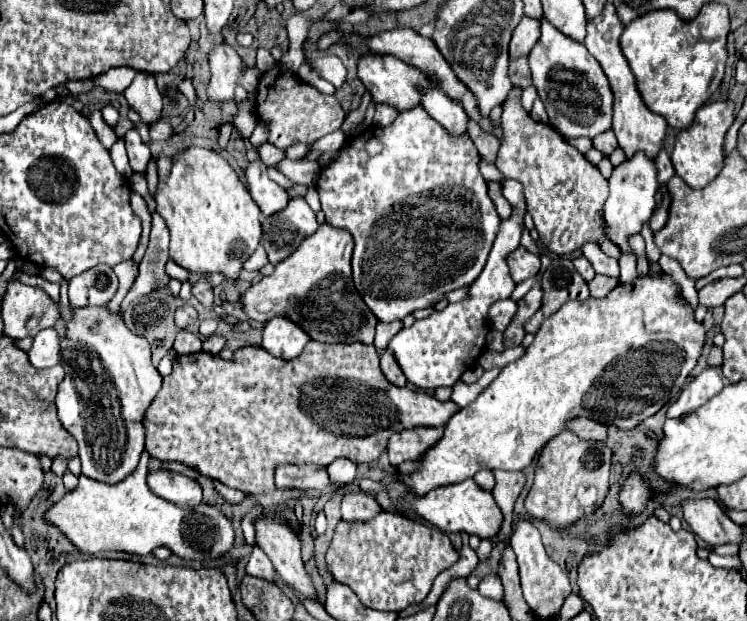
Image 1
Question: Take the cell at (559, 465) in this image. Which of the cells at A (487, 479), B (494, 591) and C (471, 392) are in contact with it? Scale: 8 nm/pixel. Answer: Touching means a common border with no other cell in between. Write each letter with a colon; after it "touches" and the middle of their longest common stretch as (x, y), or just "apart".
A: apart
B: apart
C: apart

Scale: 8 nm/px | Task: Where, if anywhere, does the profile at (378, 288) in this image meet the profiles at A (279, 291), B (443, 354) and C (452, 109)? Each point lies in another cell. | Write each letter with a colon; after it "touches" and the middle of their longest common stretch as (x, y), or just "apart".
A: touches (351, 269)
B: touches (488, 254)
C: touches (439, 123)

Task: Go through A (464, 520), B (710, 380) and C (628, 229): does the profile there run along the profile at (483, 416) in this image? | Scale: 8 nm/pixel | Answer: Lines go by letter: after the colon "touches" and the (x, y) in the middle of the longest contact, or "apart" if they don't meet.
A: touches (437, 487)
B: touches (680, 392)
C: touches (630, 280)

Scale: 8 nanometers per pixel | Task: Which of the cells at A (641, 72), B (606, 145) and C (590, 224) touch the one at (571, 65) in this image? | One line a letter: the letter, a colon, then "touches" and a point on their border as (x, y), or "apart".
A: apart
B: touches (600, 134)
C: touches (555, 130)

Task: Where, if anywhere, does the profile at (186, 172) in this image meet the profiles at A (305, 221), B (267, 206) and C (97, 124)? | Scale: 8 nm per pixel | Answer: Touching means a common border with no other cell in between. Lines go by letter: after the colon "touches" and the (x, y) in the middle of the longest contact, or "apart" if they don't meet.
A: touches (261, 229)
B: touches (254, 200)
C: apart

